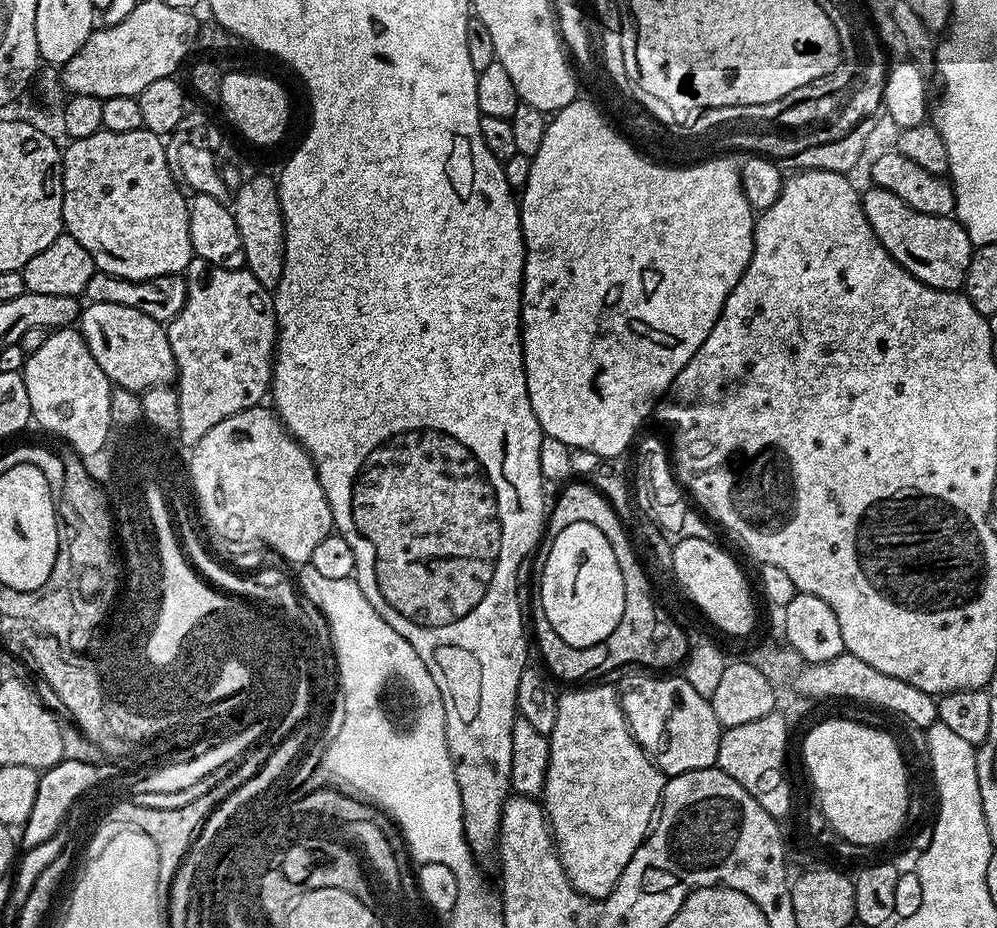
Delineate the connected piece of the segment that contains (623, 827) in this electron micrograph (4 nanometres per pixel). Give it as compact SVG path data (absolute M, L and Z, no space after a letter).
M558 712L558 722L554 722L554 730L548 737L548 745L550 746L550 758L548 759L548 773L544 783L542 803L548 822L552 826L556 850L560 854L560 861L574 886L574 890L578 890L583 896L589 896L591 900L602 900L615 890L618 878L622 878L622 870L626 870L626 866L630 862L630 858L634 858L638 846L647 840L648 833L654 824L654 817L664 799L666 777L660 767L644 753L640 743L632 736L624 712Z

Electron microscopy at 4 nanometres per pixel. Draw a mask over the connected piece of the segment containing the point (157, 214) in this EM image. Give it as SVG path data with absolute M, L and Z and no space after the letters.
M142 127L130 130L130 134L101 130L90 134L90 138L73 140L67 145L69 148L63 149L63 231L86 246L99 271L127 280L153 280L183 273L194 259L190 242L189 197L172 175L164 145L161 137Z

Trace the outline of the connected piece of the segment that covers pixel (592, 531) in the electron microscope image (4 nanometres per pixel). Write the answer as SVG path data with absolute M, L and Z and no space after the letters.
M574 522L558 535L551 537L548 557L544 560L544 573L540 576L540 600L538 606L546 610L554 634L571 644L593 644L606 638L618 626L622 618L624 595L622 594L622 570L618 570L618 558L606 542L606 534L590 522Z

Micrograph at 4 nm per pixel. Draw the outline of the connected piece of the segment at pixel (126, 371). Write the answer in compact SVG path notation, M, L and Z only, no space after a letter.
M114 302L89 303L81 311L78 331L90 354L94 354L94 362L102 366L102 374L115 387L143 394L150 388L171 385L177 377L167 327L150 318L150 314L142 314L142 310L114 306Z

